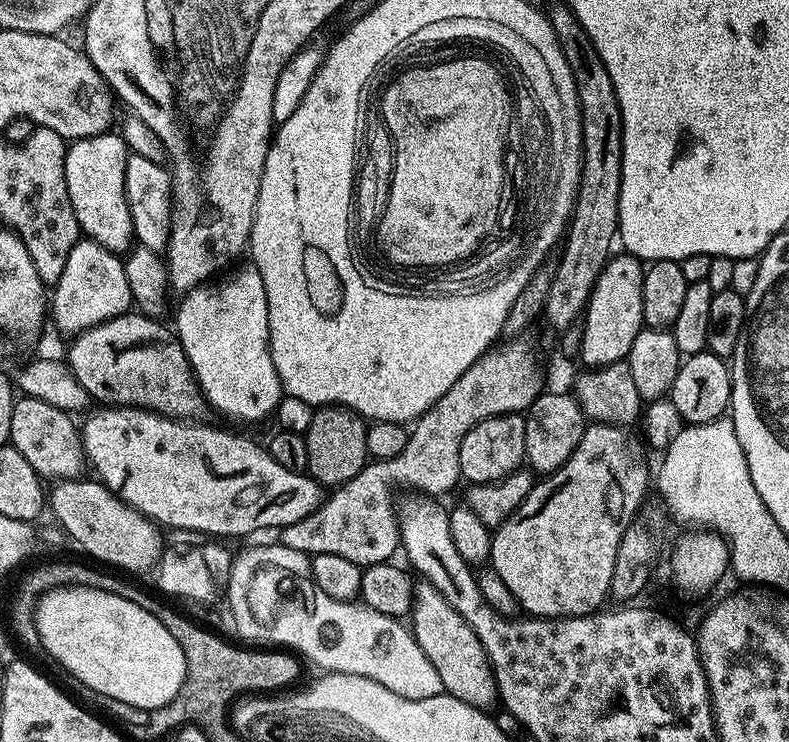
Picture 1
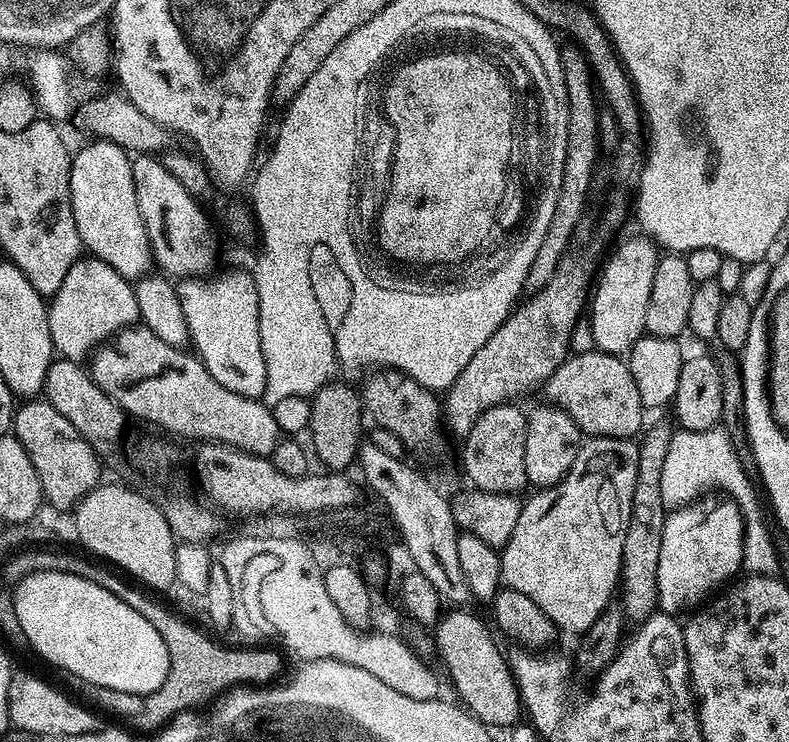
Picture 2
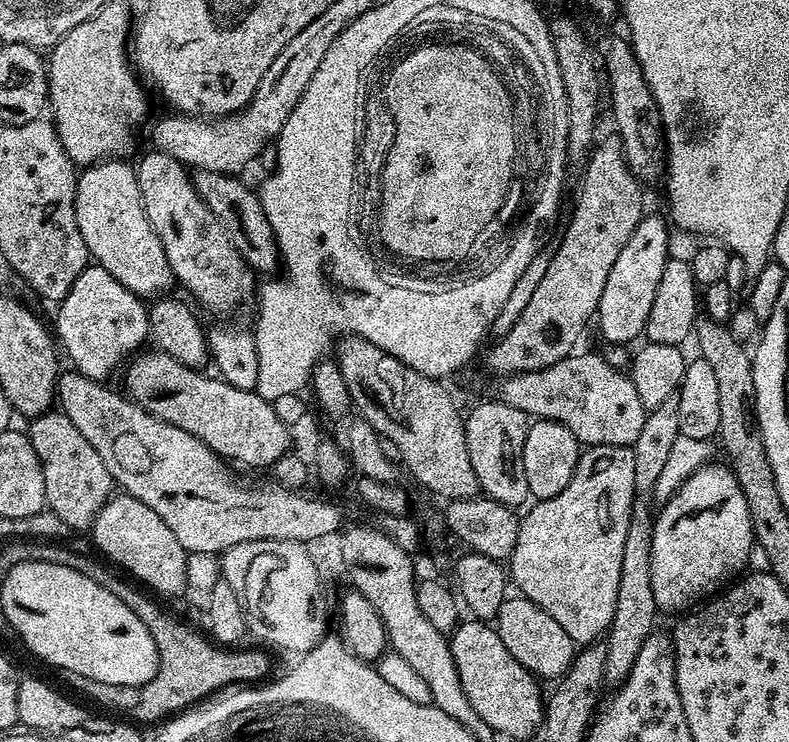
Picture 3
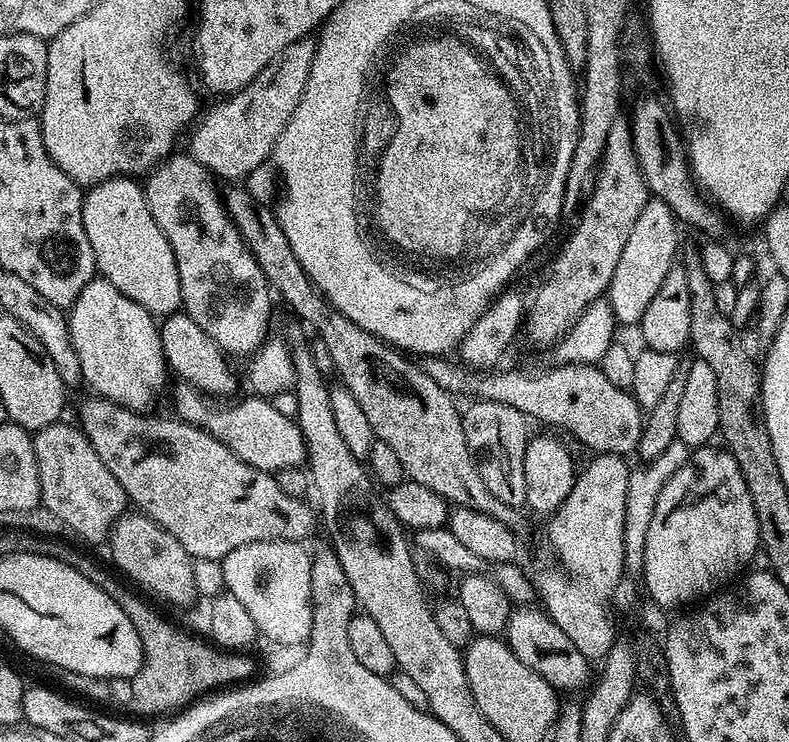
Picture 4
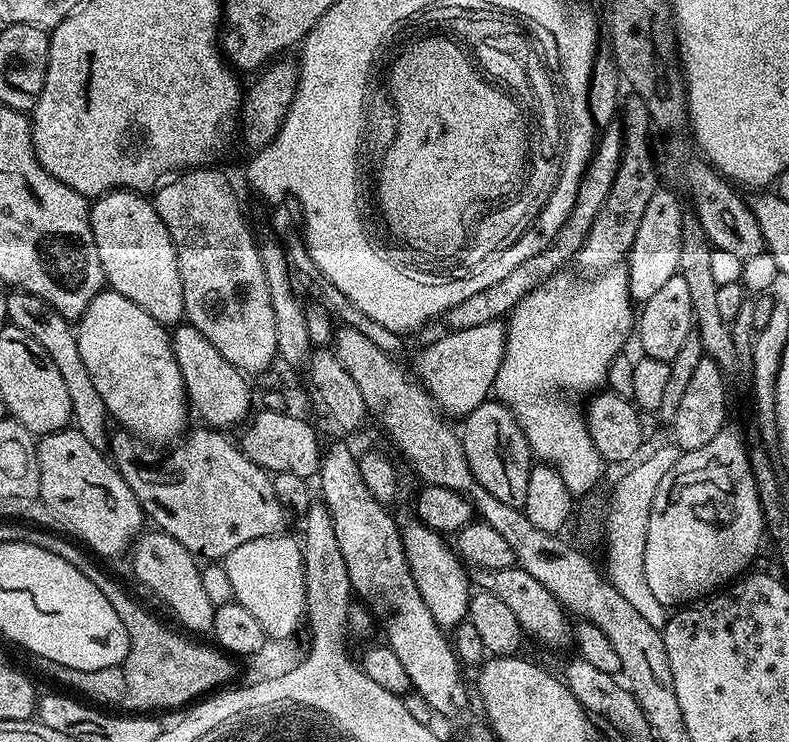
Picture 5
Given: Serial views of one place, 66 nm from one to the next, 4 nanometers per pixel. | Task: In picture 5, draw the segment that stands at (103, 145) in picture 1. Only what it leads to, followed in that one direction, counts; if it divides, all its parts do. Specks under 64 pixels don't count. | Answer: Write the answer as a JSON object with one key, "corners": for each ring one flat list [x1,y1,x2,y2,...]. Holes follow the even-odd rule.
{"corners":[[107,192,91,205,88,217,107,287,122,298,130,298,134,306,142,306,159,324,181,323,185,315,178,258,155,203,138,192]]}

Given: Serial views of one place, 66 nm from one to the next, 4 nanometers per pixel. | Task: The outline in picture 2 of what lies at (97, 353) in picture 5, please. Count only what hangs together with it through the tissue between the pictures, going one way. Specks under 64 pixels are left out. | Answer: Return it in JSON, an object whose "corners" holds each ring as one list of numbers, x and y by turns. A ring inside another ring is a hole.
{"corners":[[88,254,70,266,62,286,50,298,48,321,53,349,63,359,84,362,117,332,139,321,134,287,114,266]]}

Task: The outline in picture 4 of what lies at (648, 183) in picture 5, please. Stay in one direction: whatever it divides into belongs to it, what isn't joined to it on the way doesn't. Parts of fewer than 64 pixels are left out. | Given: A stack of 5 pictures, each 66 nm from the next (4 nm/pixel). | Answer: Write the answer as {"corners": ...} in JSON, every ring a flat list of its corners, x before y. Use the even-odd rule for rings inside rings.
{"corners":[[622,114,614,118,610,134,606,134,600,166,596,169,594,183,575,217,576,225,560,254,553,260,544,285,527,305,522,332,528,335,534,347,555,349,572,331,580,315,607,293,614,278,614,270,618,270,618,258,622,258,622,250,634,230,634,222,638,222,642,206,646,206,649,198,650,193,632,145,632,121]]}

